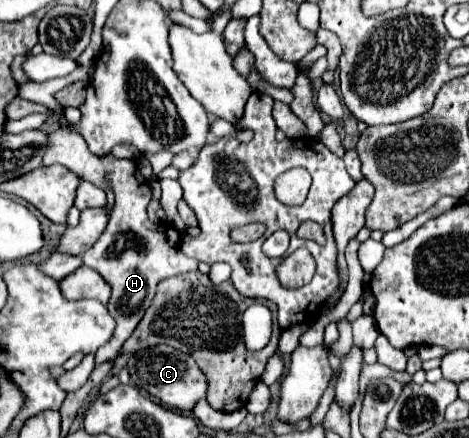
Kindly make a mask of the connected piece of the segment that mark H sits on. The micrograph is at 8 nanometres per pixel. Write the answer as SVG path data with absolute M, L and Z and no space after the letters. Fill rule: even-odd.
M79 66L70 75L52 79L42 85L36 85L36 83L20 85L18 95L28 101L44 103L46 107L52 107L58 115L60 129L50 133L50 137L48 137L48 151L44 155L44 165L54 165L54 163L64 165L66 169L74 171L80 179L96 183L96 187L100 187L100 189L104 189L106 185L110 185L114 189L116 207L110 215L108 227L100 235L98 243L94 243L94 247L90 247L82 255L84 265L96 269L104 277L104 281L112 287L112 295L110 295L110 301L106 307L108 307L110 315L116 319L116 331L114 331L112 339L104 347L100 347L100 351L96 351L96 363L104 363L108 359L118 357L120 347L132 335L132 331L144 317L148 305L152 303L158 283L166 277L174 277L174 275L188 273L188 271L198 271L198 261L192 257L186 257L180 251L180 233L174 227L158 225L148 219L146 209L150 203L150 185L140 175L136 161L118 159L112 155L104 155L104 157L92 155L84 143L84 137L78 131L70 129L70 121L64 117L64 113L60 111L60 105L56 103L56 93L74 81L90 79L90 75L93 73L94 67Z

